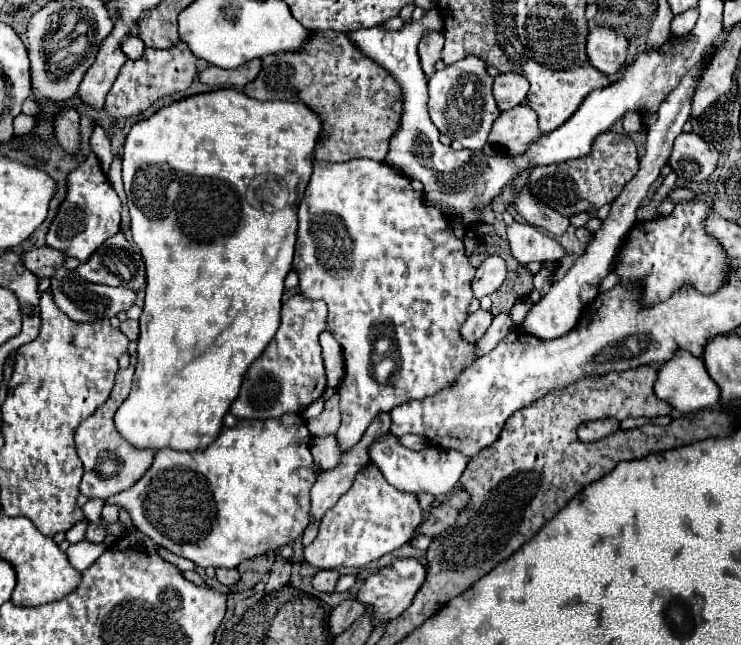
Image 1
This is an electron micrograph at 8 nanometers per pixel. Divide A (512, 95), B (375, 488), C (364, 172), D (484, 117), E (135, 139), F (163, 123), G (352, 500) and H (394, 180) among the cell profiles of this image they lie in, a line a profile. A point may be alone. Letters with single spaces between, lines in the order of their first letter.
A
B G
C H
D
E F

